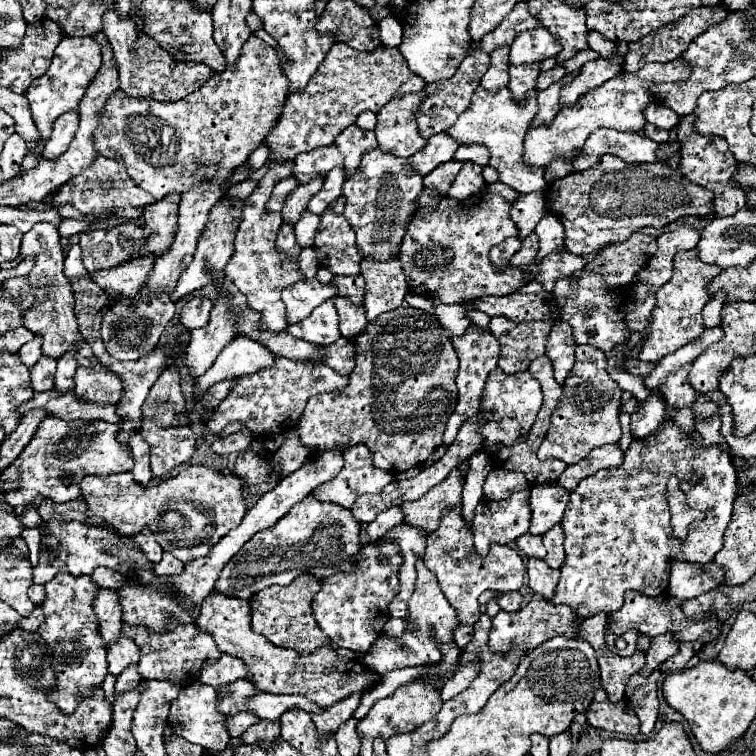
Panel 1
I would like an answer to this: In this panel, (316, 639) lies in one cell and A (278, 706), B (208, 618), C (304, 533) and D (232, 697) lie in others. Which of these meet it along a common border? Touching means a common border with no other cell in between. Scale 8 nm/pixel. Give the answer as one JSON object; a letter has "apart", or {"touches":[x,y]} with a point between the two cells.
{"A":"apart","B":{"touches":[275,644]},"C":{"touches":[287,584]},"D":"apart"}

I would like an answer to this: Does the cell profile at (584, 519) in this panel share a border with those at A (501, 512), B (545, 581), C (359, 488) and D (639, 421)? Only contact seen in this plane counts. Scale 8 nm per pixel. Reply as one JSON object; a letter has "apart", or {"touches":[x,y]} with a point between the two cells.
{"A":"apart","B":{"touches":[556,585]},"C":"apart","D":{"touches":[652,431]}}

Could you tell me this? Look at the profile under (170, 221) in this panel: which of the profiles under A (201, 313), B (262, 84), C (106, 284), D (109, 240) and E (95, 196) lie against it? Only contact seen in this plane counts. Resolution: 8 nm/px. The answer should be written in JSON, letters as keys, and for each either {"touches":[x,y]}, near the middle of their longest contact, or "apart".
{"A":"apart","B":{"touches":[168,195]},"C":{"touches":[146,256]},"D":{"touches":[141,240]},"E":{"touches":[144,209]}}

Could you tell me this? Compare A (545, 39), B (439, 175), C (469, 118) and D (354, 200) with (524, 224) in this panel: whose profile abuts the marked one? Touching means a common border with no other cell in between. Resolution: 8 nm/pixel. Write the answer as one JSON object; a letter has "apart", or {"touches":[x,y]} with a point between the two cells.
{"A":"apart","B":"apart","C":{"touches":[530,192]},"D":"apart"}

